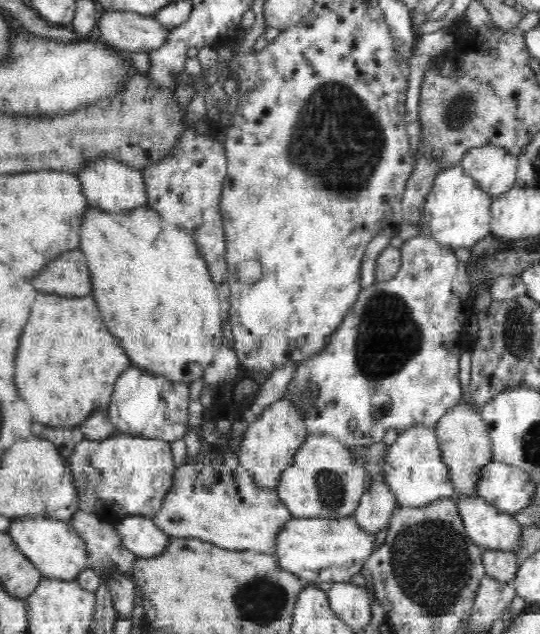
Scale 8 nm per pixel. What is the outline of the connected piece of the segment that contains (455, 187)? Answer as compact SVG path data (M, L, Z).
M460 163L443 169L435 177L432 189L426 196L425 204L421 208L421 228L430 237L445 248L455 251L460 247L470 248L484 240L491 233L490 209L494 197L482 190L476 180L469 176Z

